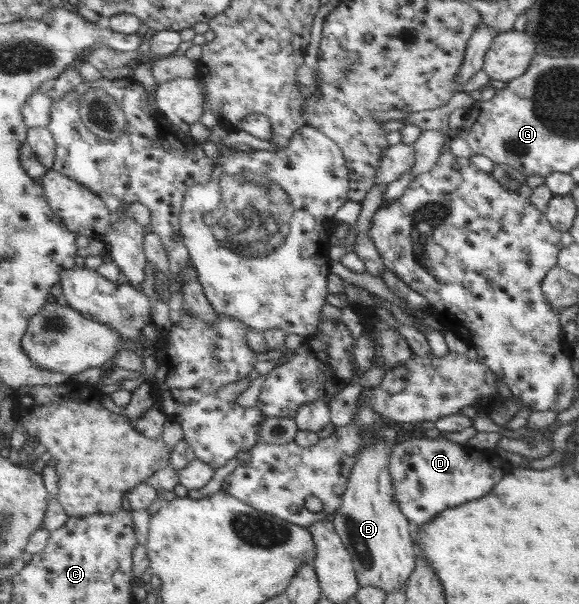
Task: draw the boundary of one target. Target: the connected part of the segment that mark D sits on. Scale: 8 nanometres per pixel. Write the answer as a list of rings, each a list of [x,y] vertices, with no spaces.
[[[442,437],[411,438],[397,444],[390,461],[390,472],[398,504],[415,527],[432,521],[446,508],[484,497],[504,475],[500,467],[492,467],[482,453],[476,453],[476,449],[466,451],[462,445]]]

